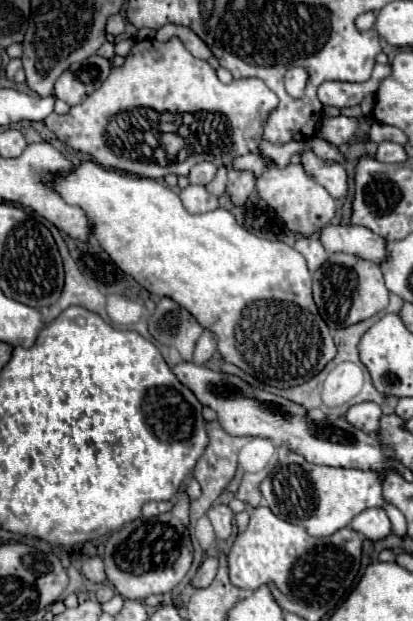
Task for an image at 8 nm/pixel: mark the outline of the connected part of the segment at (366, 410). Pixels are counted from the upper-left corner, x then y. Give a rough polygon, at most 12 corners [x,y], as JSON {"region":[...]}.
{"region":[[373,401],[351,405],[345,419],[365,433],[377,433],[381,407]]}

